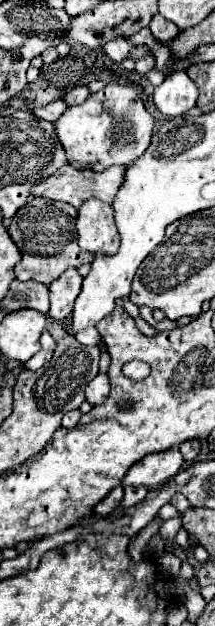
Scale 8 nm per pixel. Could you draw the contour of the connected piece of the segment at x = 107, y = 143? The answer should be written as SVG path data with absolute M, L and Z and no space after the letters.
M107 84L103 90L91 94L87 102L69 106L55 122L55 128L71 166L77 170L103 170L115 164L129 166L147 150L153 136L153 116L135 88Z

